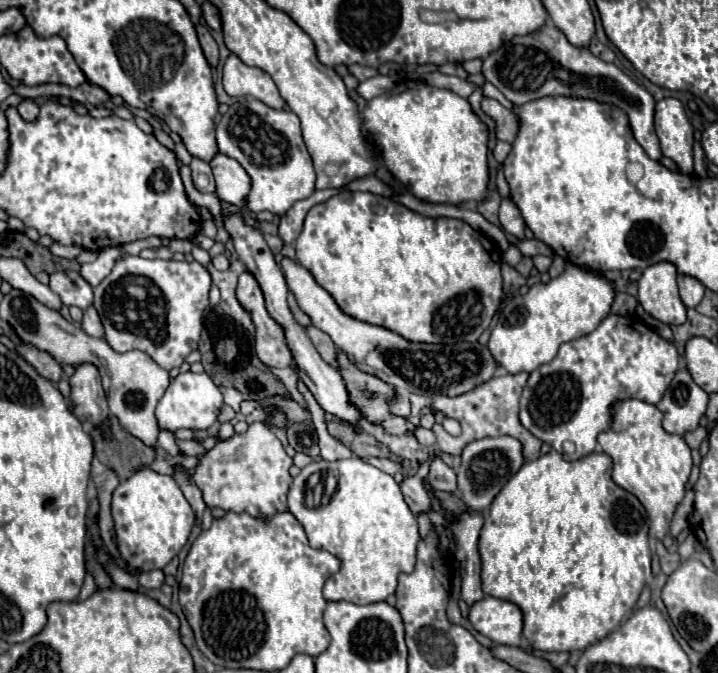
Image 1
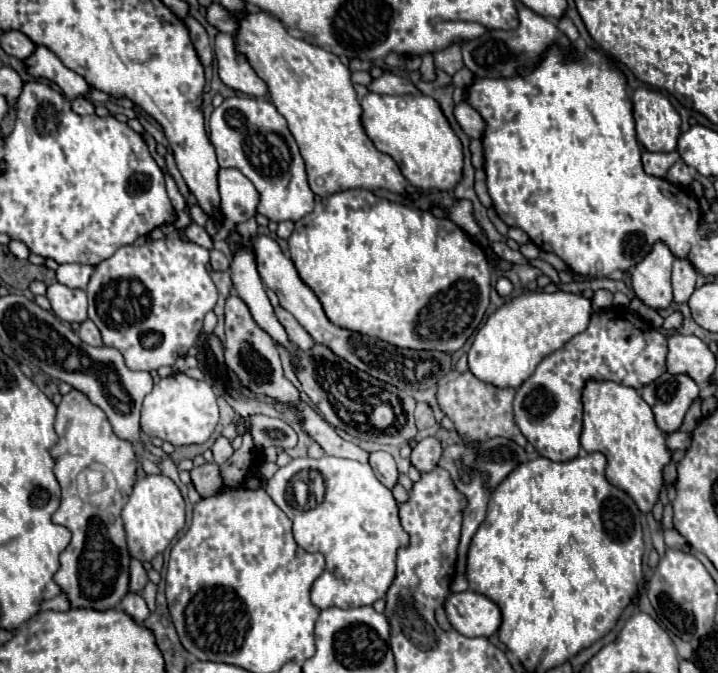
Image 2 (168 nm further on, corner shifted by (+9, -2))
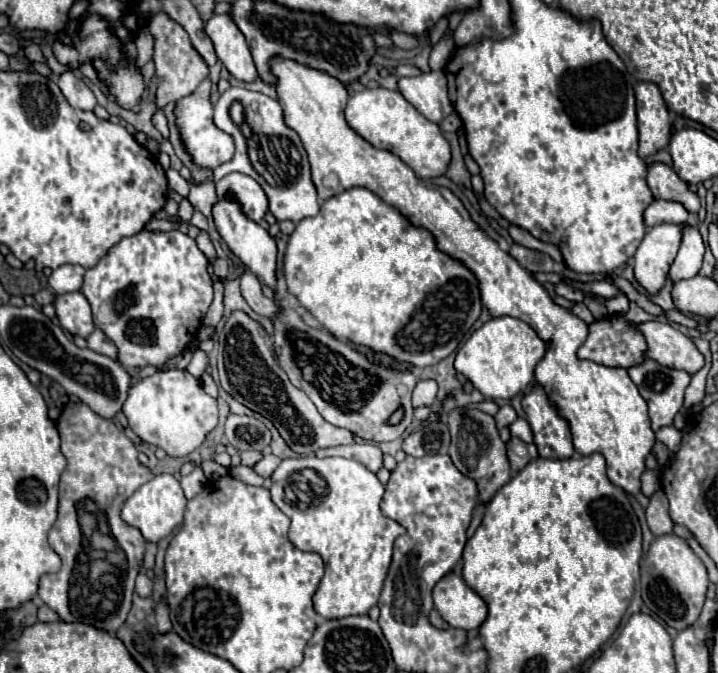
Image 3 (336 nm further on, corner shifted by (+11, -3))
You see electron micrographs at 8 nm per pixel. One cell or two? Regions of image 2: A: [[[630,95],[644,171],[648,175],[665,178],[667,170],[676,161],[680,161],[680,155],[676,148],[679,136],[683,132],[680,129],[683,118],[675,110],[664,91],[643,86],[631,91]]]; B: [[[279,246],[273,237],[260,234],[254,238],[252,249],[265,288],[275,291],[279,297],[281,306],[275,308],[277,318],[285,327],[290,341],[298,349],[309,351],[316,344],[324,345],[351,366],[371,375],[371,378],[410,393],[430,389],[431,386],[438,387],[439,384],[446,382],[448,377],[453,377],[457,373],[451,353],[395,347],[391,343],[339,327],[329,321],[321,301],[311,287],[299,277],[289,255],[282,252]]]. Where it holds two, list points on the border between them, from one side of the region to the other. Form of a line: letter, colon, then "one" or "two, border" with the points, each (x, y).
A: two, border (639, 143), (652, 152), (675, 150)
B: two, border (280, 307), (284, 308), (301, 325), (315, 344)

